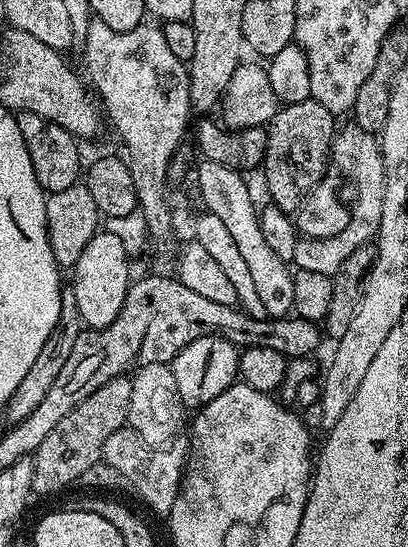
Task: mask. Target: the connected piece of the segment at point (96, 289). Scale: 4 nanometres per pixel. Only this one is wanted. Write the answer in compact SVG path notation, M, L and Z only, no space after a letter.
M105 229L97 230L94 237L90 237L90 245L82 249L82 257L78 257L74 268L76 284L71 284L74 301L78 305L80 322L85 328L100 328L111 324L122 309L130 284L128 277L128 255L121 239Z

